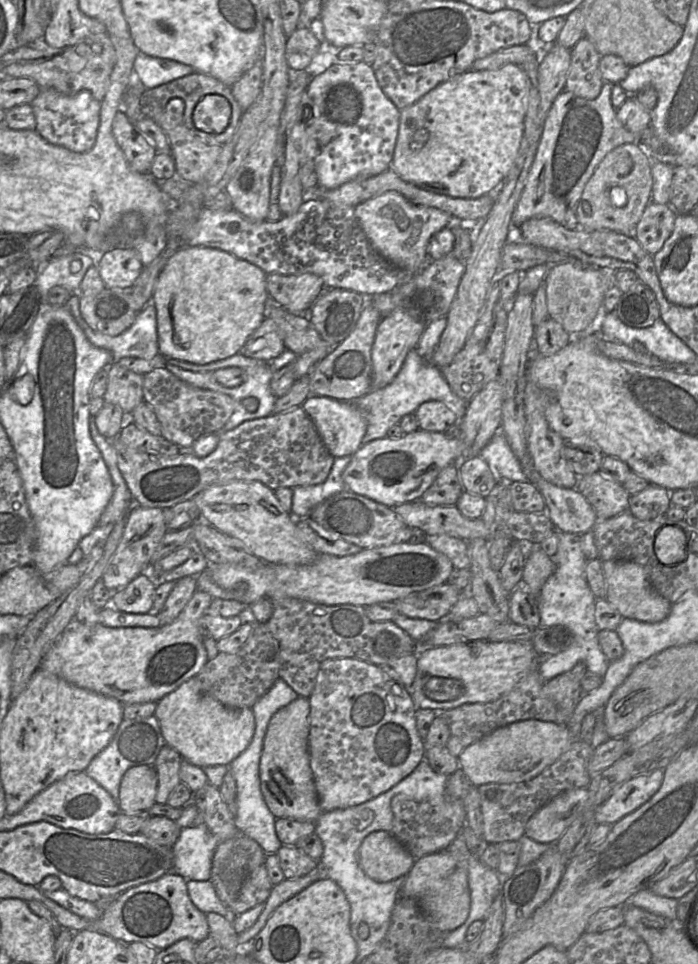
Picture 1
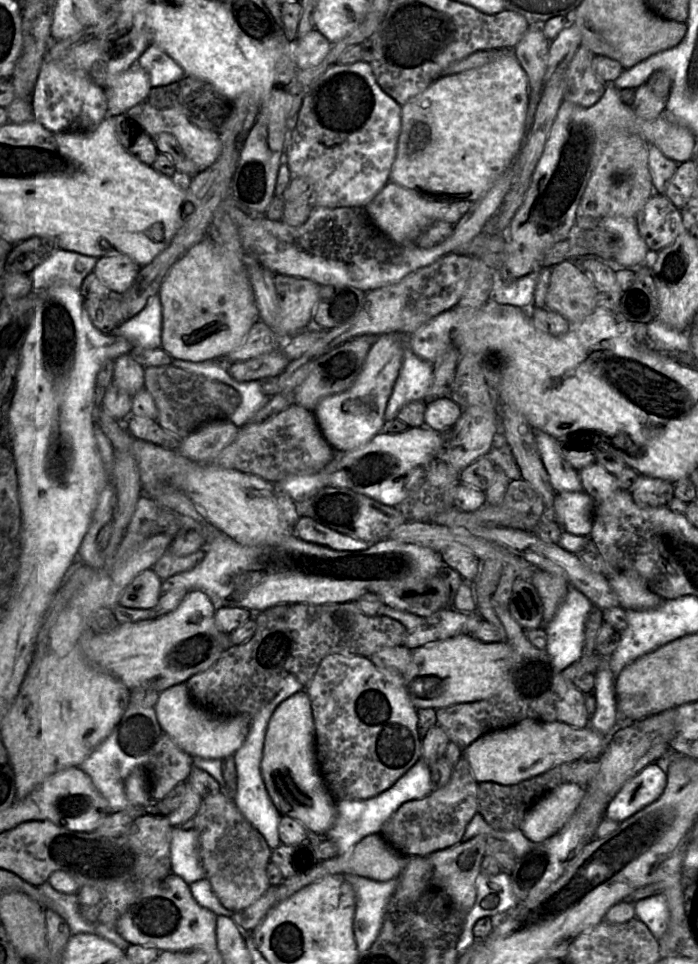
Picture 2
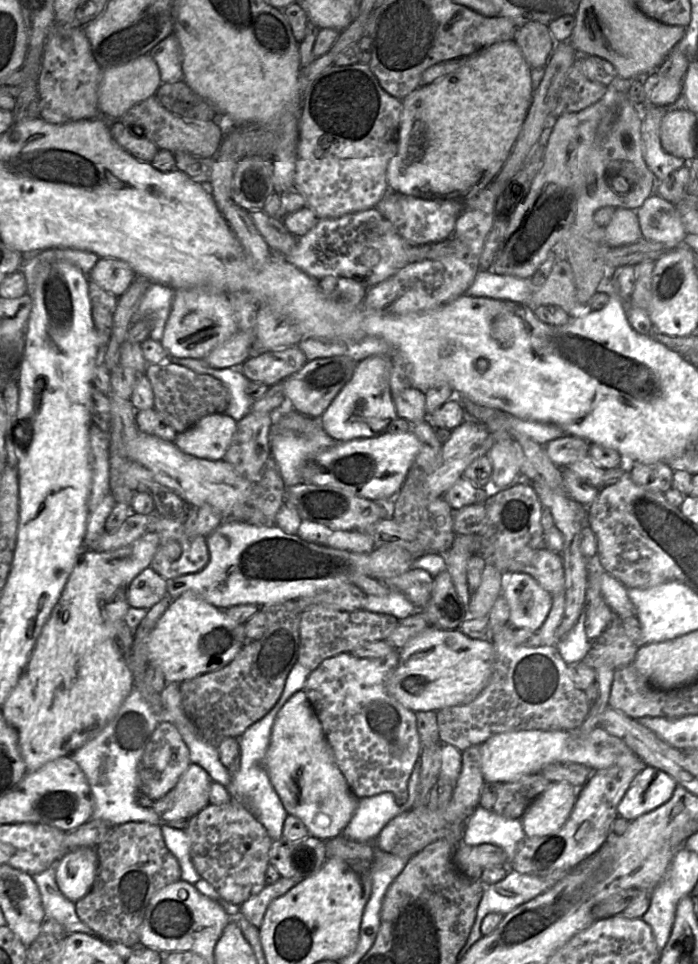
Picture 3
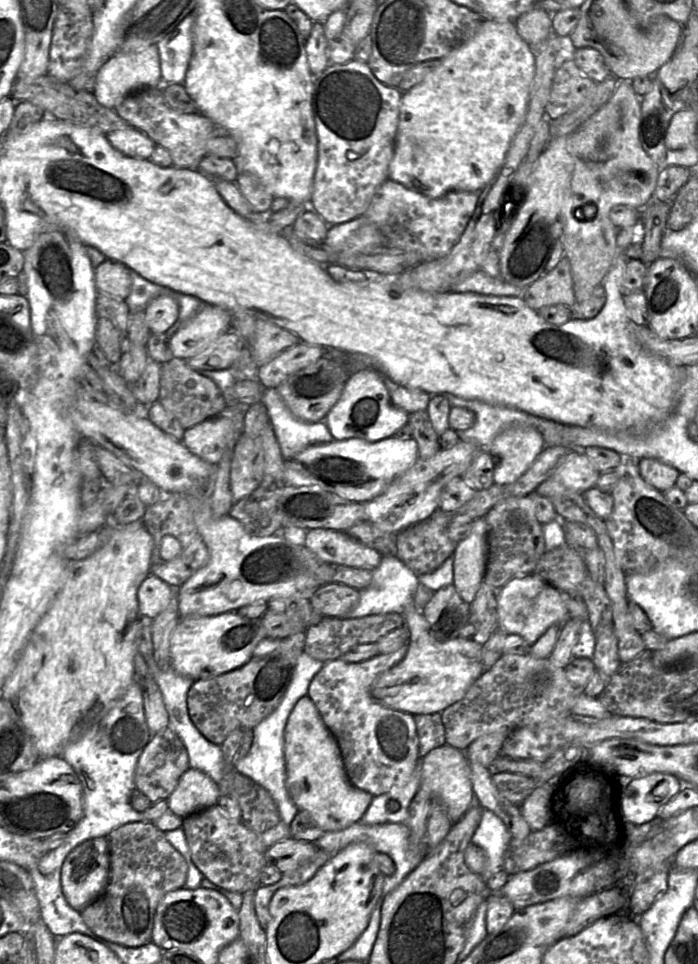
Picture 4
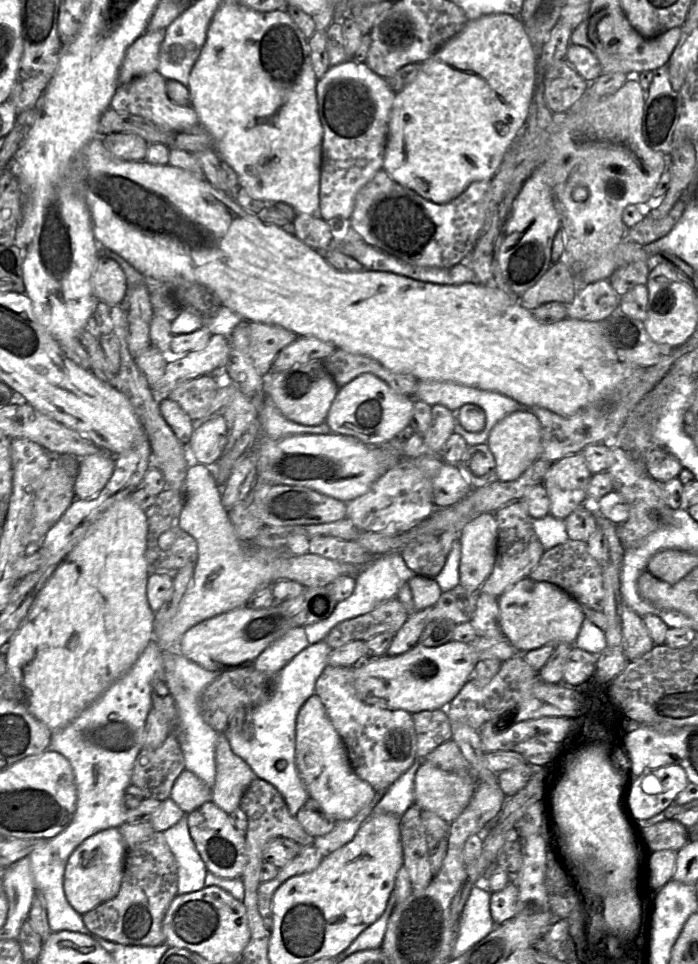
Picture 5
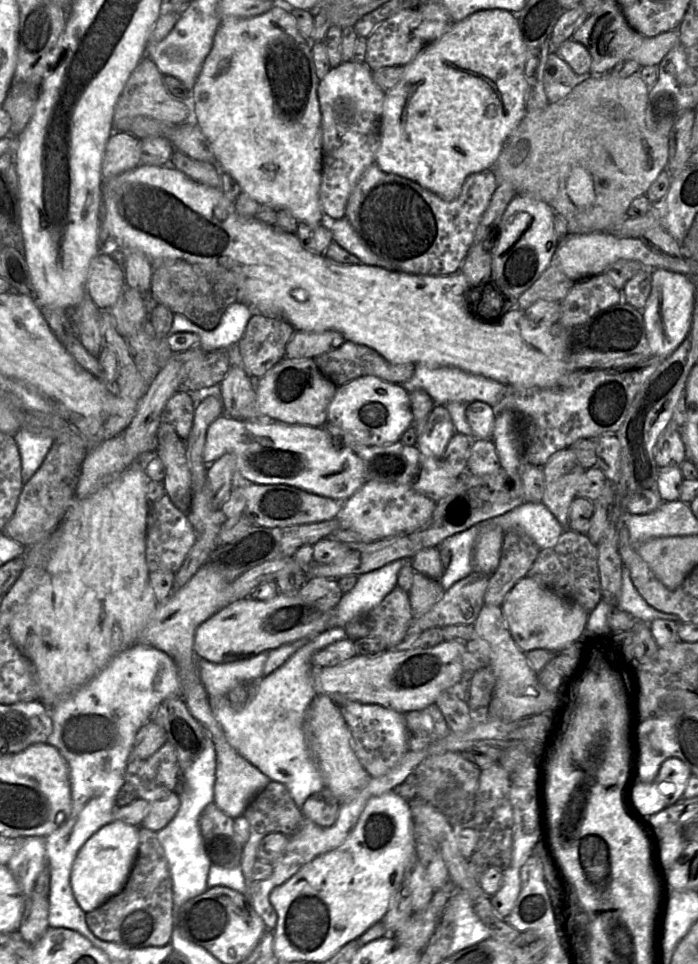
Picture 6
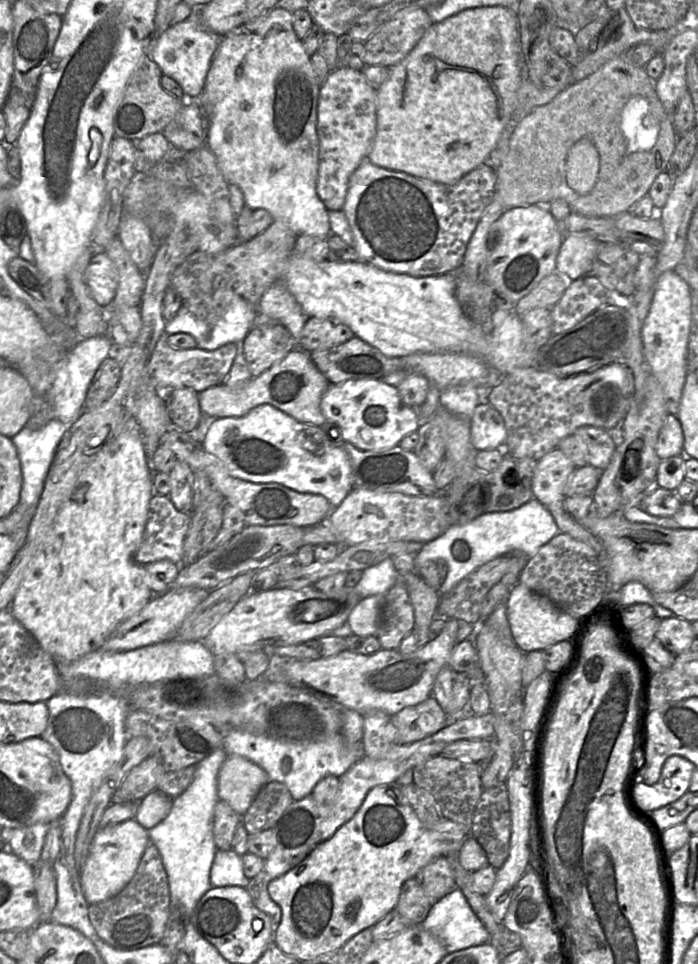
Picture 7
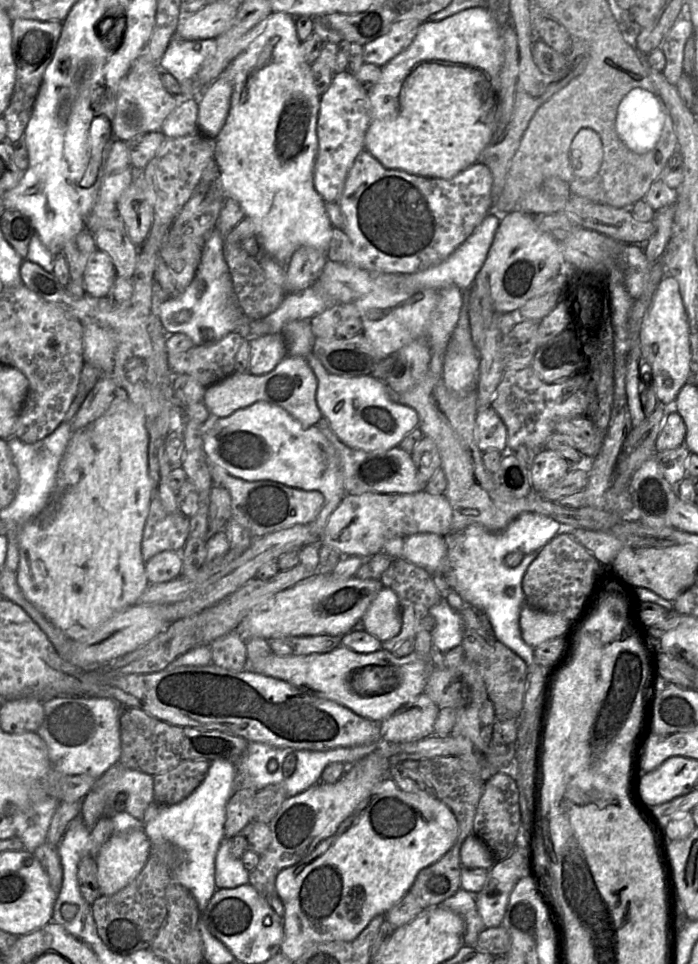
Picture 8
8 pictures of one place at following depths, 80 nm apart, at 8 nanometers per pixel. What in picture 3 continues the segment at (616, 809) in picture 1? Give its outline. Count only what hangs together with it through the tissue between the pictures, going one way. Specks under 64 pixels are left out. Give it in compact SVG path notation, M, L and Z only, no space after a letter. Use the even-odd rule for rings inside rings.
M645 766L618 804L618 817L632 821L658 808L672 797L677 785L667 772Z

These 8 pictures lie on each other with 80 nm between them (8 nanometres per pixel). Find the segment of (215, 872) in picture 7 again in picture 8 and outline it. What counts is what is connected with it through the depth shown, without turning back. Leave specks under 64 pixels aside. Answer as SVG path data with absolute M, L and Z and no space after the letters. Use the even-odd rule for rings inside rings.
M224 837L216 854L216 888L235 888L249 883L249 871L241 859L231 855L232 839Z

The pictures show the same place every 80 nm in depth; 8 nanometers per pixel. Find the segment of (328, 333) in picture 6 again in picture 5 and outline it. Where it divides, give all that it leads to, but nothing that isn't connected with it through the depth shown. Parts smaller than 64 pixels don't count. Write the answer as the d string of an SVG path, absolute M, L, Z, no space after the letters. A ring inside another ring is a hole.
M298 337L283 348L271 365L271 372L282 372L295 365L306 364L314 360L323 360L331 355L336 347L329 342L313 337Z

